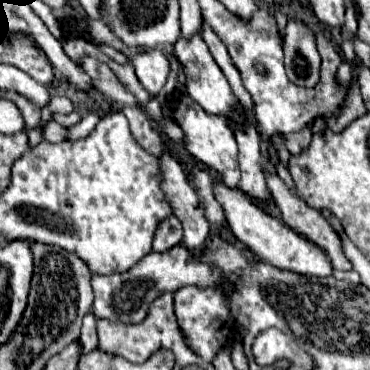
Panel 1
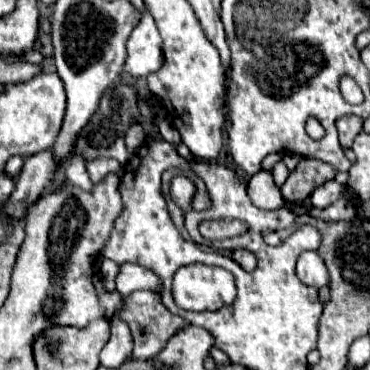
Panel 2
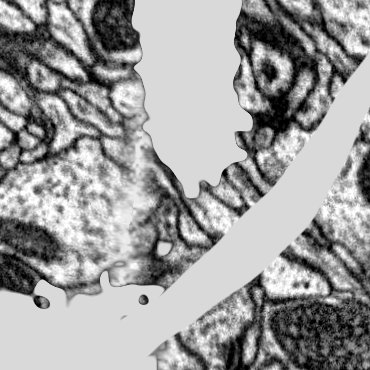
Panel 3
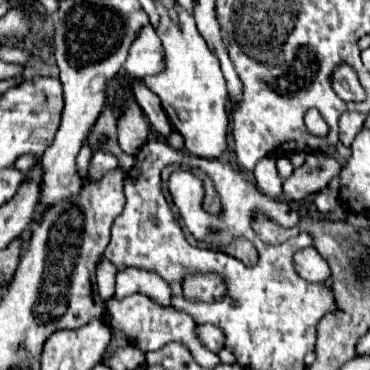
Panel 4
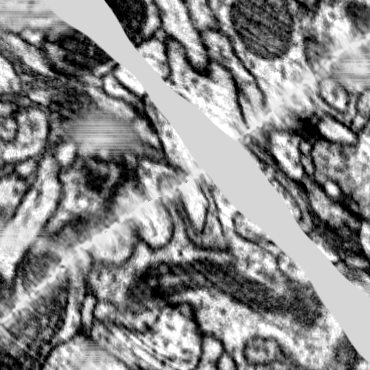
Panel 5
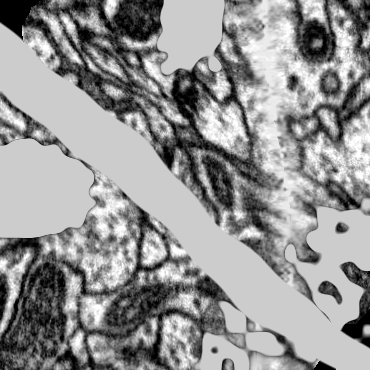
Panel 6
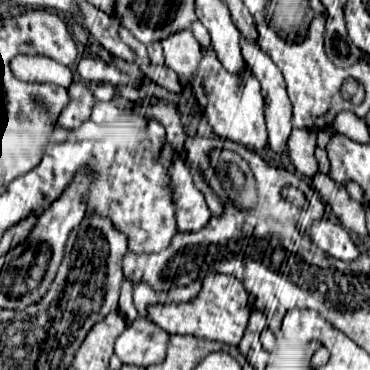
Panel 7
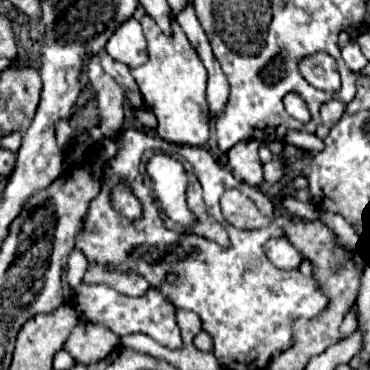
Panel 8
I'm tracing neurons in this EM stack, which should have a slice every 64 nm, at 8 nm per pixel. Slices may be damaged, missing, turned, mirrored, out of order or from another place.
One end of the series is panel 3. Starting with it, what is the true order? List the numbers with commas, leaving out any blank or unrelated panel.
3, 1, 6, 7, 5, 8, 4, 2

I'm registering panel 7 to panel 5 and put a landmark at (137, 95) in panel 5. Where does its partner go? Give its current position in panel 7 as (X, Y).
(181, 69)

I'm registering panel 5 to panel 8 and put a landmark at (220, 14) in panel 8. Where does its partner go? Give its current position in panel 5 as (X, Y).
(242, 20)

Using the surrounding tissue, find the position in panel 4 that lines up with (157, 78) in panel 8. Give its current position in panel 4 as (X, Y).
(178, 91)

